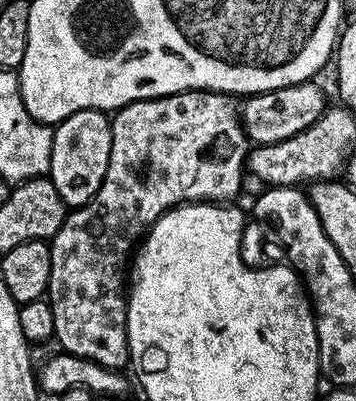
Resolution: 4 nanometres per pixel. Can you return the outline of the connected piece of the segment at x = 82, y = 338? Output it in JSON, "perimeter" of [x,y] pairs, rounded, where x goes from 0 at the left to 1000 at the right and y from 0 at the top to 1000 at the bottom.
{"perimeter":[[[531,227],[525,232],[492,232],[475,242],[435,242],[407,252],[379,252],[362,262],[348,262],[340,272],[323,274],[312,284],[315,354],[309,357],[306,414],[298,416],[295,444],[284,451],[284,464],[247,501],[225,519],[205,519],[188,534],[174,556],[174,566],[140,596],[146,623],[140,626],[140,706],[129,748],[149,776],[149,825],[152,848],[183,880],[205,880],[213,890],[239,890],[264,905],[275,905],[301,920],[346,923],[362,908],[360,898],[360,751],[354,743],[354,708],[360,701],[360,663],[365,656],[365,631],[360,641],[360,606],[379,584],[396,589],[407,574],[441,546],[492,521],[500,511],[531,506],[652,506],[671,494],[680,481],[680,454],[691,429],[691,394],[702,369],[697,339],[685,334],[685,317],[669,299],[669,262],[643,234],[587,232],[581,227]]]}

